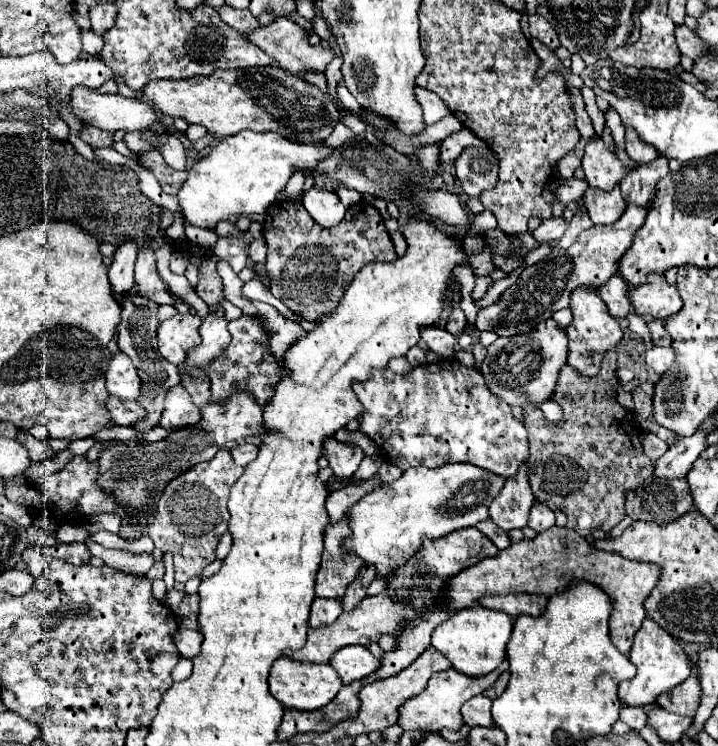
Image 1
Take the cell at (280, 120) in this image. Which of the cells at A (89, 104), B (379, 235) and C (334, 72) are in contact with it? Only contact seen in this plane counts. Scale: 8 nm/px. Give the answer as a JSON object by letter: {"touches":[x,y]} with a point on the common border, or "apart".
{"A":{"touches":[150,104]},"B":"apart","C":{"touches":[332,99]}}

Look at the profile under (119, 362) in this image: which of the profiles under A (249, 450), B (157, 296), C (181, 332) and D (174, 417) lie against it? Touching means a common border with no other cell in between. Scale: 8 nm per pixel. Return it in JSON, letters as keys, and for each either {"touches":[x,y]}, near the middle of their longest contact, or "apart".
{"A":"apart","B":"apart","C":"apart","D":"apart"}

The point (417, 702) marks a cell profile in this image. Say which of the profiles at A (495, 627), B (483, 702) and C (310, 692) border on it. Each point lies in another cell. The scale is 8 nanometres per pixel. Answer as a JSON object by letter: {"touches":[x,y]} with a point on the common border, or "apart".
{"A":{"touches":[477,676]},"B":{"touches":[464,703]},"C":"apart"}

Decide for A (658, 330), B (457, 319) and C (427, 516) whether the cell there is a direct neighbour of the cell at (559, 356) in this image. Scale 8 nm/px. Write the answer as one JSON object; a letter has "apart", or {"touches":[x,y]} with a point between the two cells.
{"A":"apart","B":"apart","C":"apart"}

